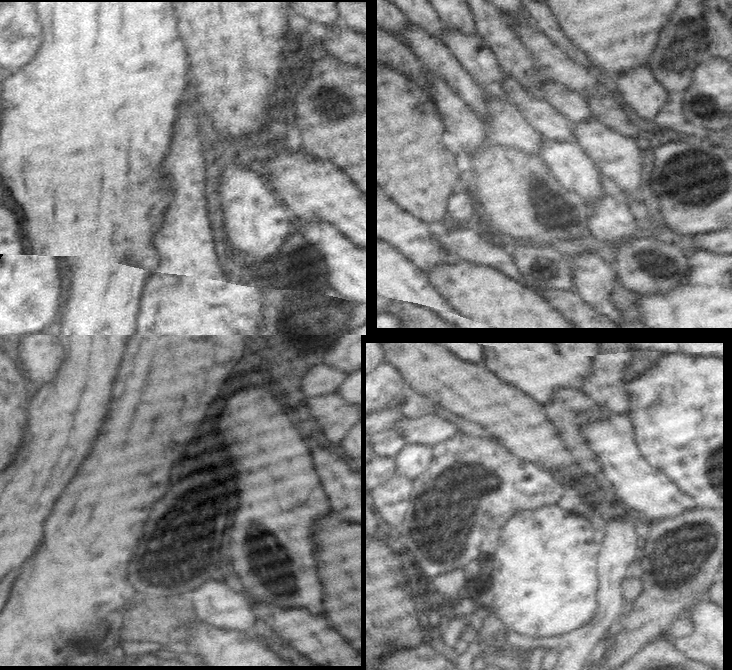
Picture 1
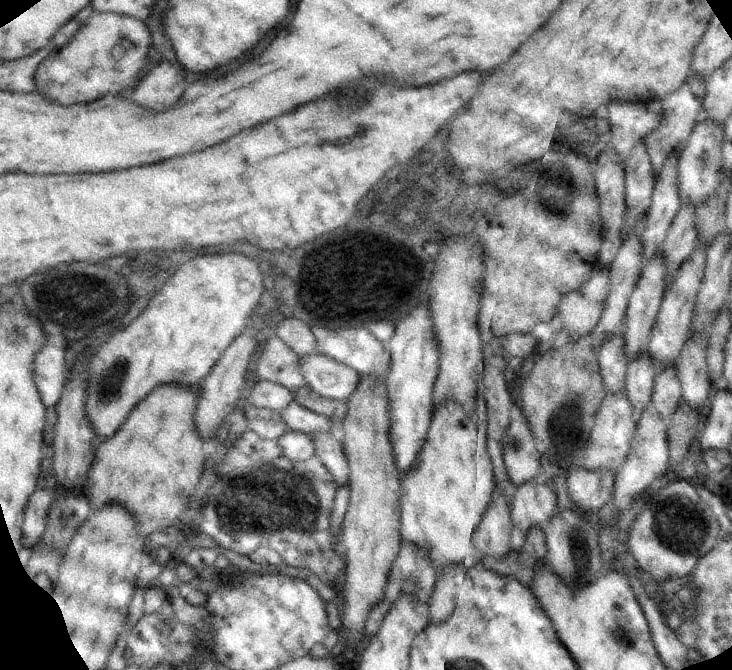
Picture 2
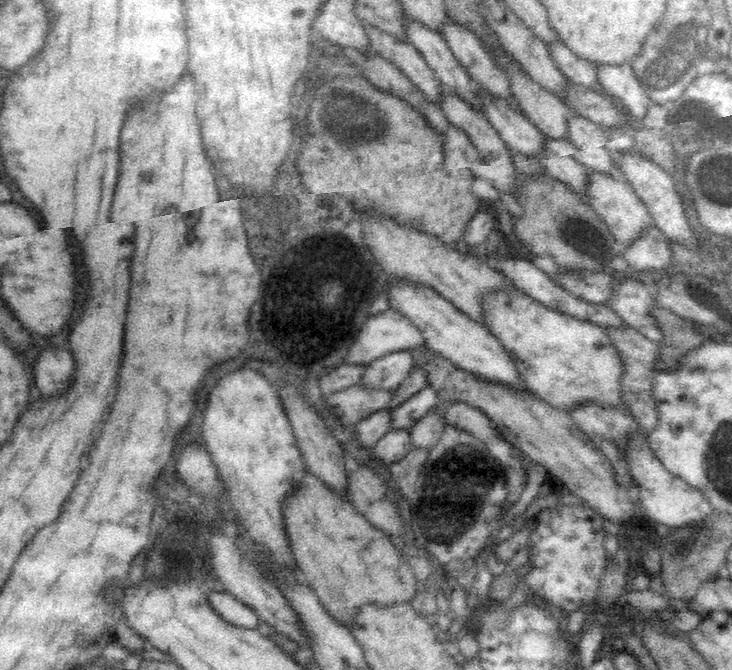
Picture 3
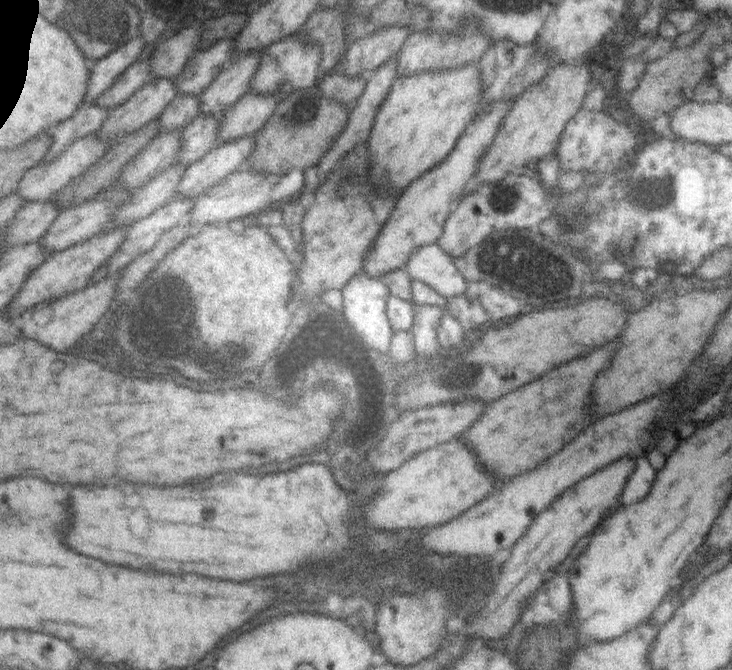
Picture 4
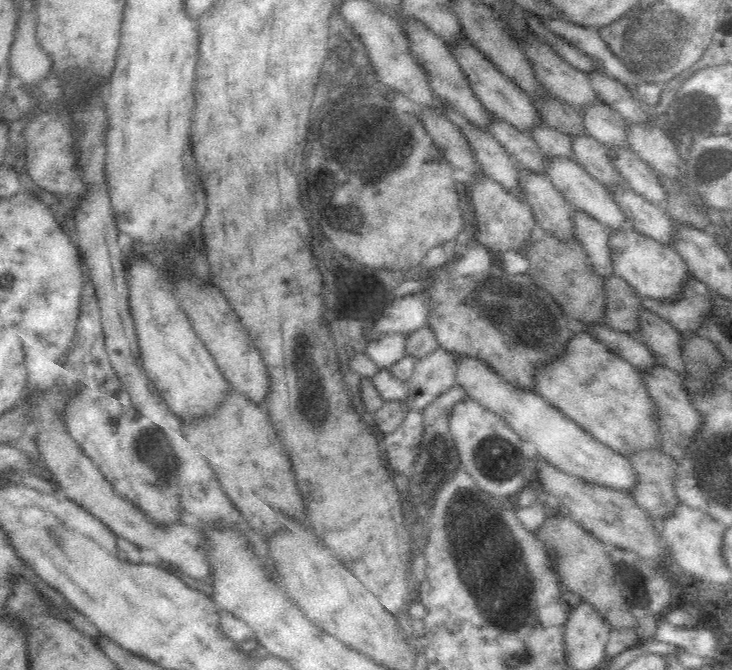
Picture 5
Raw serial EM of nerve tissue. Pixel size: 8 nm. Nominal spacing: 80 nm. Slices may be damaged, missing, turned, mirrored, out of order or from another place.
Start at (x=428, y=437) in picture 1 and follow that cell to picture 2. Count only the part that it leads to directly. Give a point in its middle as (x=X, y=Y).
(x=330, y=453)

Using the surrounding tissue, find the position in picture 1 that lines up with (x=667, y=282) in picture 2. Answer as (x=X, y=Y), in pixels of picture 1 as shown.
(x=490, y=55)

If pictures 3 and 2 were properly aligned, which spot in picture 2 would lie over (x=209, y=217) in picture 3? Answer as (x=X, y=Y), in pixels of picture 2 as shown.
(x=369, y=145)

